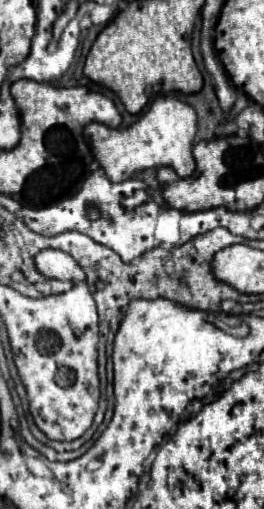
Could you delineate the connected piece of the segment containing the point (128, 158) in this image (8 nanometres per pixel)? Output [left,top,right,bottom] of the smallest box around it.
[84,96,196,182]

